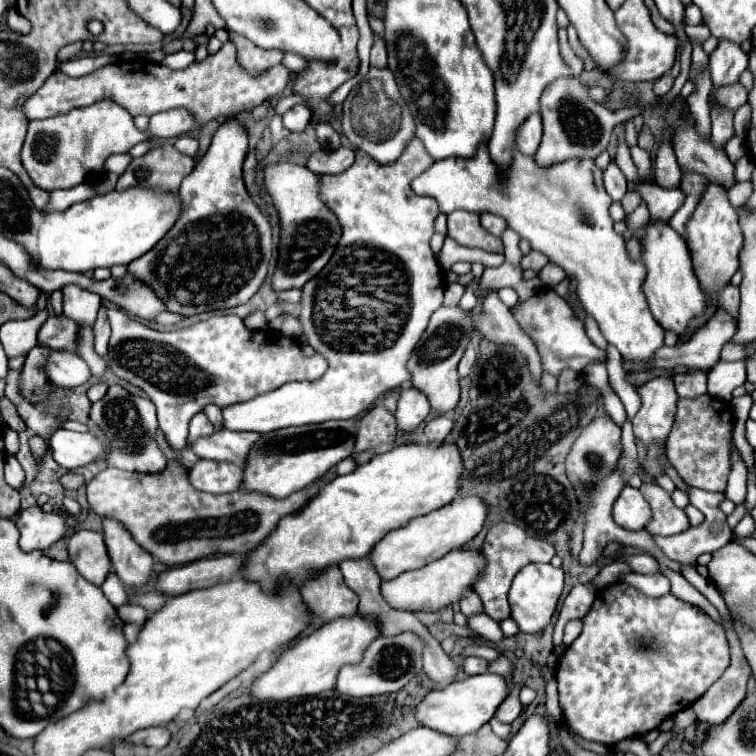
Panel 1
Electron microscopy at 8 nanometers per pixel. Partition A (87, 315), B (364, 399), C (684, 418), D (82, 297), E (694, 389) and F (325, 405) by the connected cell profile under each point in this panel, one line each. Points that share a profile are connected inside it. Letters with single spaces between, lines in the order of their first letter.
A D
B F
C
E

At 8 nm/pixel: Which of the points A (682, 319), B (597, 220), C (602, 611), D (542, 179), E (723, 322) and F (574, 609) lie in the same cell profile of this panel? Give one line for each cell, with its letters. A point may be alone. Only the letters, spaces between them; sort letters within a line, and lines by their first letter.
A
B D
C
E
F

